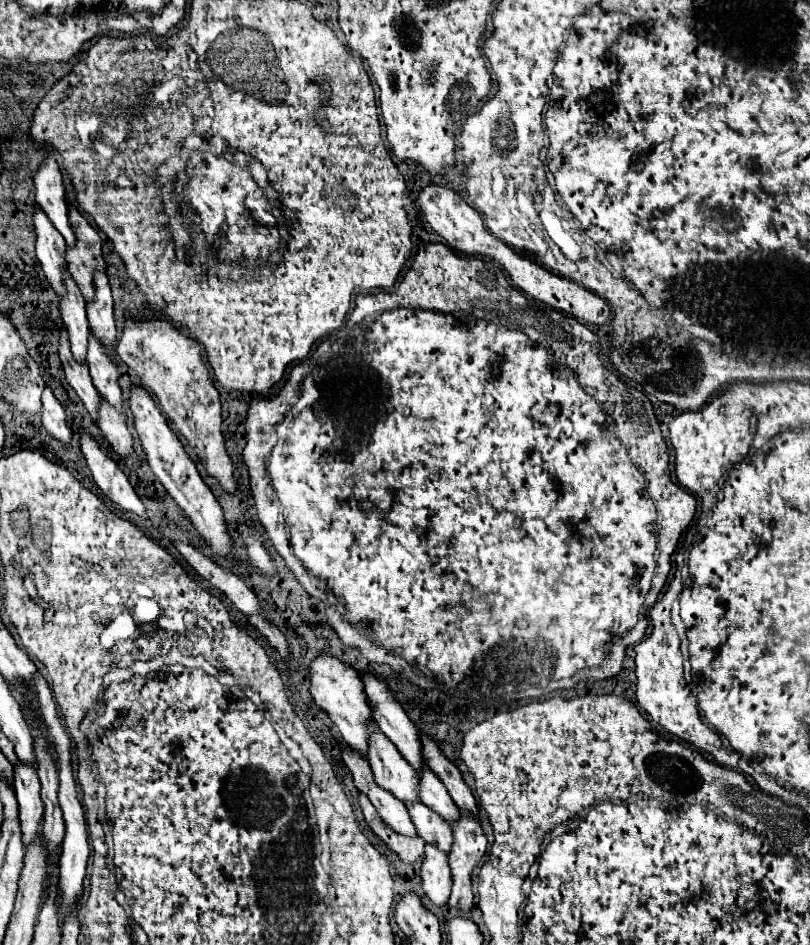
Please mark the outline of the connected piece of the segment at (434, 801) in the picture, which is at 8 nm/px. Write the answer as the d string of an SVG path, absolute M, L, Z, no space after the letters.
M425 768L419 774L419 778L421 778L421 802L427 804L427 808L431 808L433 812L437 812L449 826L455 824L455 818L459 818L459 810L453 804L443 782L429 768Z

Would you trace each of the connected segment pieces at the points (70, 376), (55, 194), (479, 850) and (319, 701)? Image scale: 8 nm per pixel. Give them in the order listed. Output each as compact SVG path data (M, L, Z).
M61 330L61 346L59 346L59 358L67 376L67 382L71 384L71 388L77 392L77 396L81 398L81 402L85 404L87 412L91 414L93 422L99 422L99 406L101 406L101 396L95 390L91 376L89 376L89 368L75 362L75 358L71 356L69 350L69 342L67 342L67 332Z
M47 158L39 166L33 178L33 184L37 192L35 200L41 206L41 210L49 216L53 226L61 232L67 246L75 246L75 232L71 230L71 224L69 224L69 206L65 200L65 182L55 158Z
M461 816L453 828L453 850L449 854L449 866L453 874L453 890L449 898L449 906L457 910L471 910L473 906L473 888L471 874L481 866L487 838L477 820L471 816Z
M321 654L311 664L311 694L317 706L329 712L333 720L333 730L339 730L339 734L359 752L363 758L369 758L369 742L371 742L371 726L375 724L373 708L367 702L367 694L363 692L363 682L357 676L357 672L345 664L341 664L331 654Z

